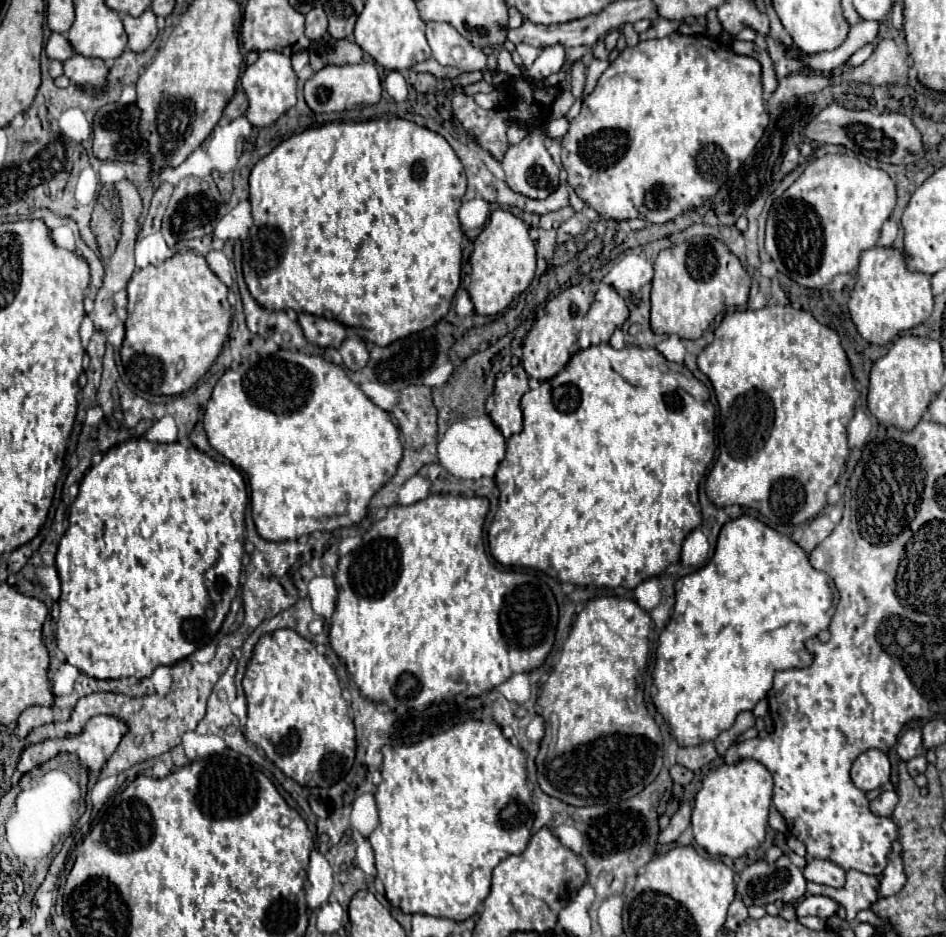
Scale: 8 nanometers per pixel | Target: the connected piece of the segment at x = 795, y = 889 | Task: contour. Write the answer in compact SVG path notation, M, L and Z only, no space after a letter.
M781 855L777 861L769 863L765 859L761 861L755 861L751 865L747 865L741 873L739 873L739 883L737 883L737 897L747 905L759 905L759 907L765 907L767 903L775 903L775 901L783 901L783 903L789 903L793 899L799 899L803 897L805 893L805 877L803 877L803 871L799 867L795 867L791 863L791 859L787 855Z

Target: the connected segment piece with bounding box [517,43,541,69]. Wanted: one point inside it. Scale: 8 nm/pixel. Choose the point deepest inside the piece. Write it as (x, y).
(528, 53)

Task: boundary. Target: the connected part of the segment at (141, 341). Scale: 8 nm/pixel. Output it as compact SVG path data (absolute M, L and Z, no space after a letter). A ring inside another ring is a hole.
M175 253L161 265L149 265L133 273L129 285L129 315L125 321L125 339L121 363L131 383L151 395L181 395L189 391L219 357L231 325L231 305L227 301L227 285L209 269L203 255Z

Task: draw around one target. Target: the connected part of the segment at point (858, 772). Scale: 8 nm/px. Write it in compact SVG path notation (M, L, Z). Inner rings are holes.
M869 749L861 753L851 767L851 779L861 791L873 791L883 787L891 777L891 765L883 751Z

